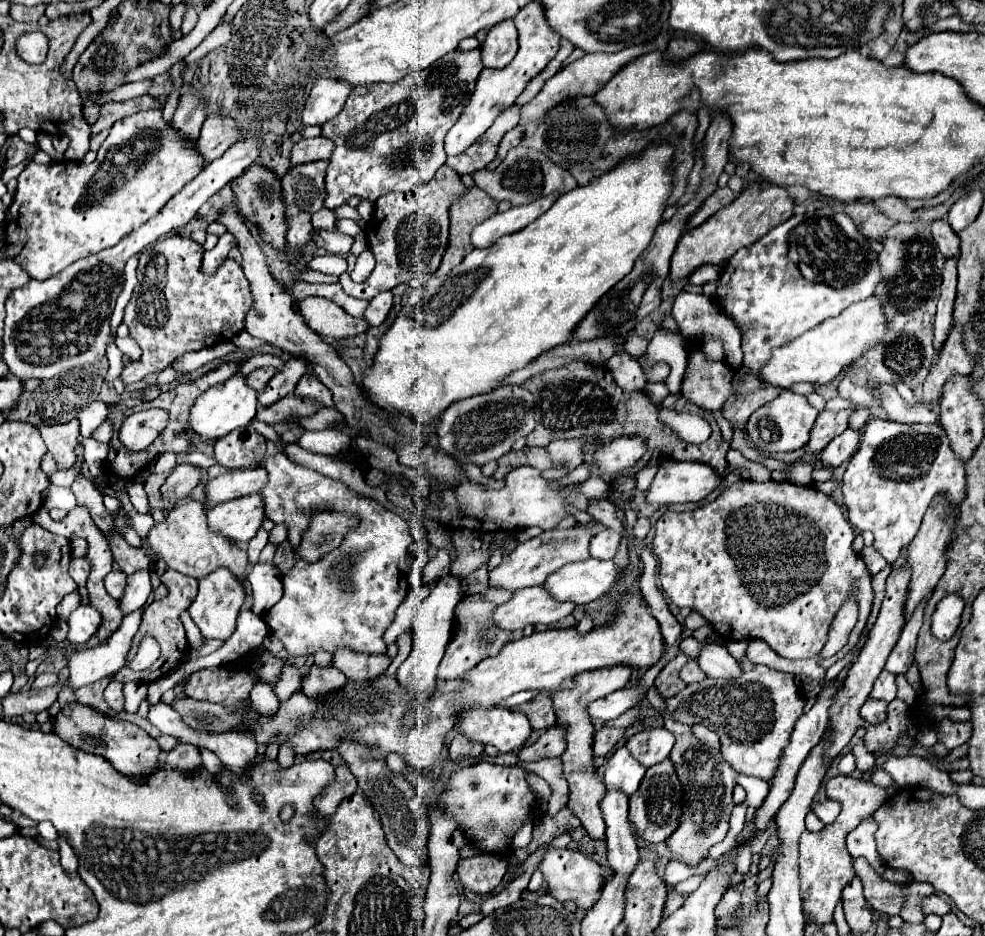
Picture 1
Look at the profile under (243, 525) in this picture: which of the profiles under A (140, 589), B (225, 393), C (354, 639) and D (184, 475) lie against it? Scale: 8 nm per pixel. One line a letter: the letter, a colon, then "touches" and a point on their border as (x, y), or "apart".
A: apart
B: apart
C: touches (264, 505)
D: apart

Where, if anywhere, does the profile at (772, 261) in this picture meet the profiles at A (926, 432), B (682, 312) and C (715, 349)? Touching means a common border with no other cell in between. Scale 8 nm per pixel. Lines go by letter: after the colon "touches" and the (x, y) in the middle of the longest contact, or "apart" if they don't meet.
A: apart
B: touches (723, 309)
C: apart

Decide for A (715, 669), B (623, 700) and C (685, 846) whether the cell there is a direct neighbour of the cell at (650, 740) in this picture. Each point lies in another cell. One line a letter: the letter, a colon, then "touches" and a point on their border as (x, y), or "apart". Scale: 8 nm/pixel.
A: apart
B: apart
C: touches (674, 738)

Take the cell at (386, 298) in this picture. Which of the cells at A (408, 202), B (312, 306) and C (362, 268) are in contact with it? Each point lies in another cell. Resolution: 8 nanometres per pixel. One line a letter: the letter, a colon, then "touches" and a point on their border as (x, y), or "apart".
A: touches (379, 292)
B: touches (367, 321)
C: apart

